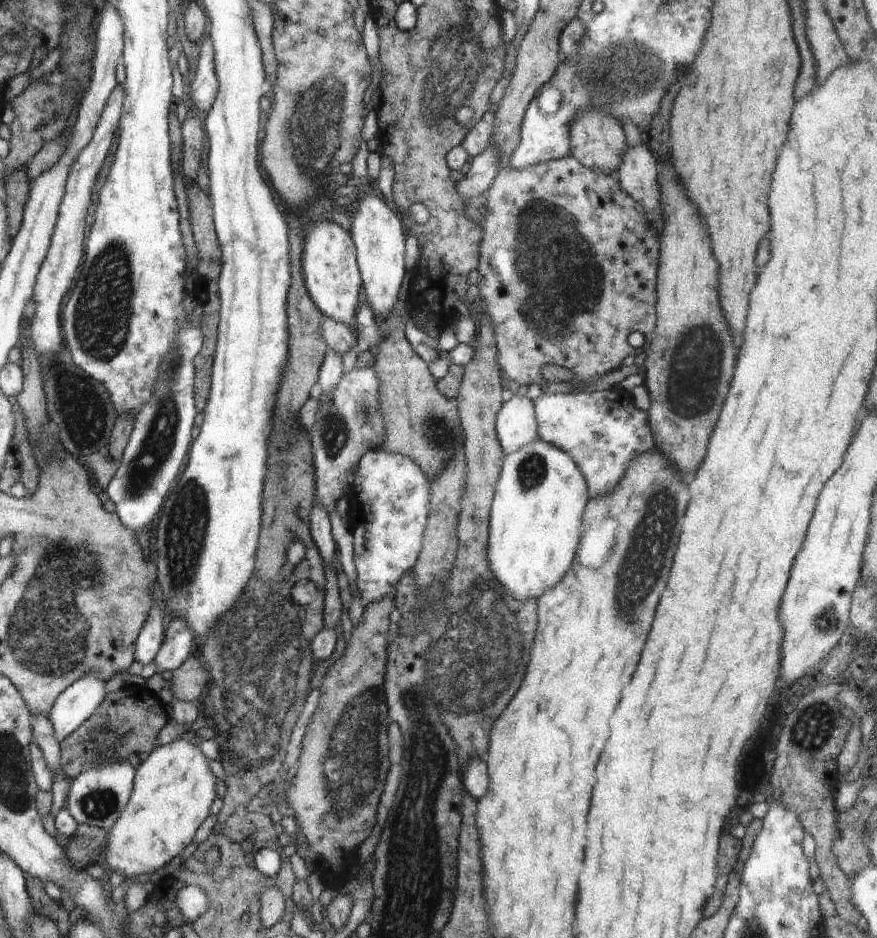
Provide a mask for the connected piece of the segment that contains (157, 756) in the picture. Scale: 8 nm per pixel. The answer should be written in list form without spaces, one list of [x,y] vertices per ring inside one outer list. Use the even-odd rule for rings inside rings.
[[[192,736],[158,745],[135,770],[133,790],[126,808],[108,833],[105,867],[124,879],[160,870],[181,854],[209,817],[217,797],[216,776],[208,758]]]

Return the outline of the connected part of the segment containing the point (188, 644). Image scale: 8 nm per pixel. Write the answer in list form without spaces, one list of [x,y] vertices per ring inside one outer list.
[[[169,616],[166,621],[164,641],[154,658],[157,673],[162,675],[166,671],[180,668],[182,662],[192,655],[191,649],[194,641],[188,624],[180,620],[178,616]]]

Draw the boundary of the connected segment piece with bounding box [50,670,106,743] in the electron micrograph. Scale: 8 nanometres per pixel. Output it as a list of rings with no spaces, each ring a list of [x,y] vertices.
[[[92,670],[92,674],[84,674],[77,682],[72,682],[59,699],[50,714],[50,723],[54,728],[56,740],[62,740],[72,734],[80,724],[83,724],[100,706],[106,696],[106,684]]]

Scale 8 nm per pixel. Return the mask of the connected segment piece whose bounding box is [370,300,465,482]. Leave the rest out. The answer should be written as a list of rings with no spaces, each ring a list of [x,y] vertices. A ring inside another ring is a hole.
[[[399,301],[392,314],[384,320],[375,320],[376,326],[382,330],[384,338],[378,346],[370,350],[374,356],[374,370],[380,382],[380,414],[384,420],[384,446],[383,450],[388,454],[400,454],[410,458],[422,474],[428,478],[428,482],[434,482],[434,478],[448,466],[452,456],[465,446],[464,430],[460,423],[459,411],[456,402],[448,400],[436,389],[435,379],[430,373],[427,363],[415,352],[415,348],[406,338],[406,321],[410,318],[407,304]]]

